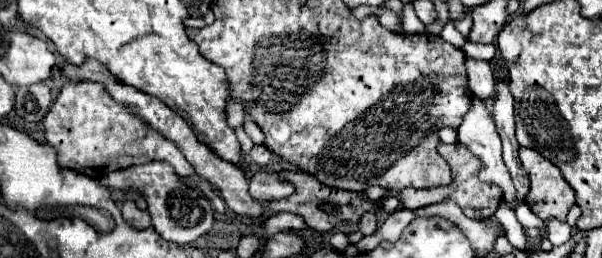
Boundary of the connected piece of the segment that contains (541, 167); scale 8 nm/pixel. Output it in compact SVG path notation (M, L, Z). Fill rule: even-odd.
M521 147L519 158L529 169L530 189L526 204L541 219L557 217L565 221L567 211L575 203L575 191L563 179L561 171L533 149Z

